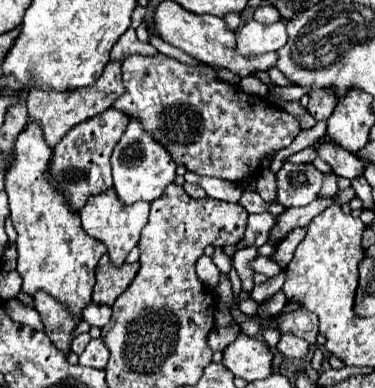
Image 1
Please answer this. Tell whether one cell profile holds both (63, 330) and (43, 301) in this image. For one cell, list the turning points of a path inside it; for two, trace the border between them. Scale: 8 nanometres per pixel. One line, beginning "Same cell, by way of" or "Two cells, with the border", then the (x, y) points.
Same cell, by way of (54, 315)

